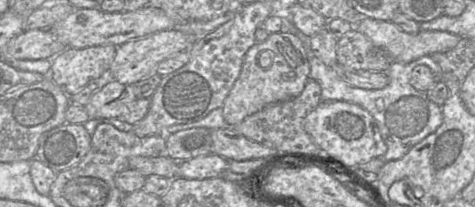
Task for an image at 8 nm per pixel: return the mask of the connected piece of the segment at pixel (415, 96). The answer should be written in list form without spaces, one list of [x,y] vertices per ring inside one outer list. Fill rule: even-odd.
[[[289,17],[284,18],[282,22],[281,32],[296,35],[304,45],[310,63],[310,78],[317,81],[321,87],[321,102],[345,101],[354,103],[373,116],[387,146],[387,152],[383,156],[385,162],[401,159],[413,146],[435,132],[442,124],[442,107],[431,101],[426,91],[416,90],[410,83],[412,70],[418,65],[428,66],[437,79],[440,78],[442,70],[431,55],[422,56],[409,63],[391,62],[386,71],[389,83],[382,89],[357,88],[340,79],[333,68],[326,66],[316,57],[310,45],[310,37],[296,28]]]

